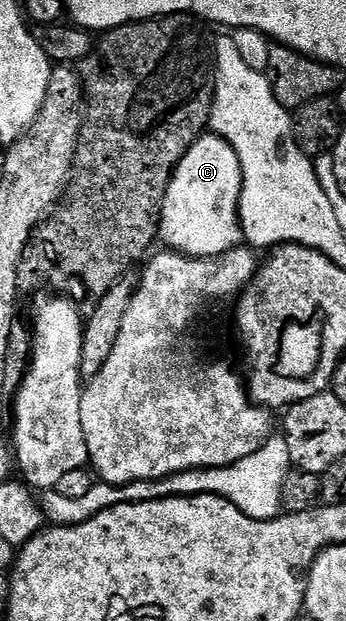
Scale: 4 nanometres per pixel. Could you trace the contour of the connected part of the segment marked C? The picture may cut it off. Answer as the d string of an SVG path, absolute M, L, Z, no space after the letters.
M216 133L201 134L200 139L186 152L186 156L182 156L178 168L172 172L172 179L166 188L166 196L160 209L159 241L164 241L169 251L187 254L190 258L217 258L228 250L237 249L242 242L239 212L242 190L243 169L234 148Z

